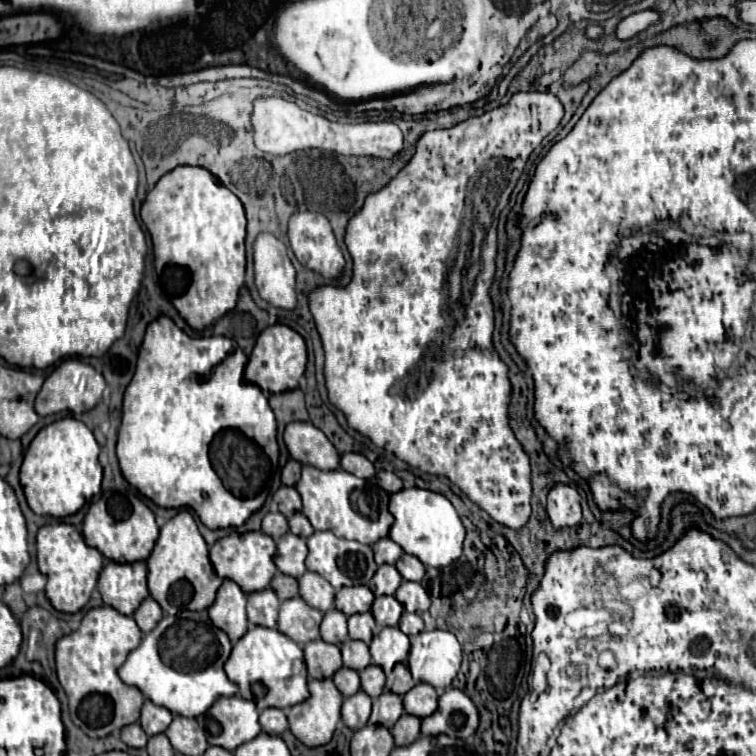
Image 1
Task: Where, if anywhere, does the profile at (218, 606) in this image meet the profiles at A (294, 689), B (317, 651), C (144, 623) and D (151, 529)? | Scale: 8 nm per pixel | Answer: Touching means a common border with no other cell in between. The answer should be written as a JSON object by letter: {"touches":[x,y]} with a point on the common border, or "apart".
{"A":{"touches":[242,635]},"B":"apart","C":"apart","D":"apart"}

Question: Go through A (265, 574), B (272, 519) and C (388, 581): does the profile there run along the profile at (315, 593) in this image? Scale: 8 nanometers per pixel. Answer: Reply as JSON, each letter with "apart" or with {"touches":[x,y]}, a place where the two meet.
{"A":"apart","B":"apart","C":"apart"}

